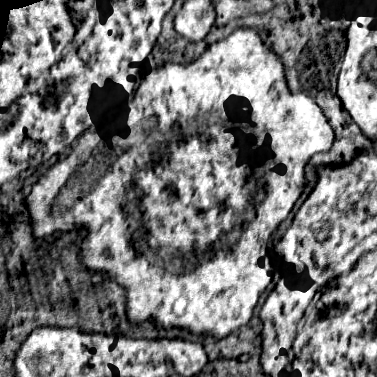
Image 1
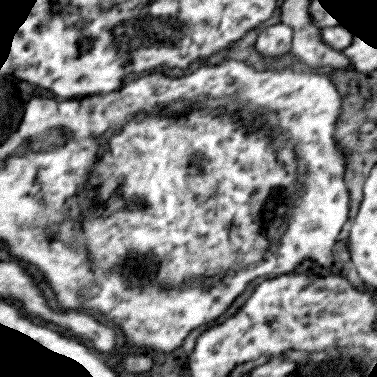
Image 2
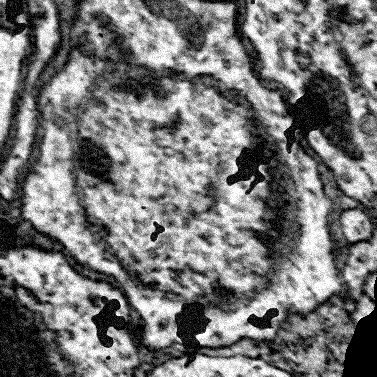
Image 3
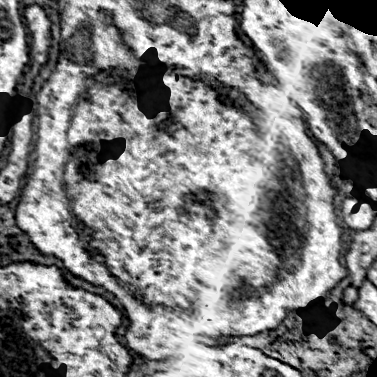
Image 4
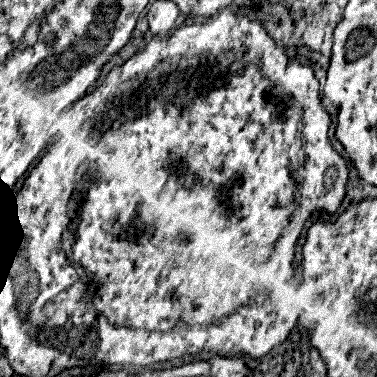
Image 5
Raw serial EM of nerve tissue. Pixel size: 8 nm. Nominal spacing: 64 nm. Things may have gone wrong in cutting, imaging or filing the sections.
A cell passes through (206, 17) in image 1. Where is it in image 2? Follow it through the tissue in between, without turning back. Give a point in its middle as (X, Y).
(277, 41)

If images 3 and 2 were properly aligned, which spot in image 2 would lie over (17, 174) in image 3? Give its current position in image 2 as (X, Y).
(126, 349)

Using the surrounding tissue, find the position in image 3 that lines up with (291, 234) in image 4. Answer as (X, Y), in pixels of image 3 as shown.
(288, 242)

